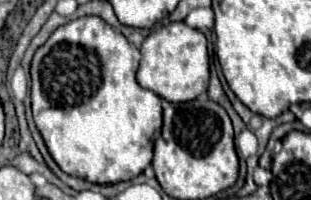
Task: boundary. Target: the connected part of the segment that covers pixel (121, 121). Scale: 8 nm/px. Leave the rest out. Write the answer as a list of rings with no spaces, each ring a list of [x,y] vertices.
[[[98,16],[76,18],[56,28],[32,60],[32,114],[48,152],[70,176],[92,184],[118,184],[136,178],[152,162],[154,140],[162,130],[162,100],[136,82],[140,50]]]

